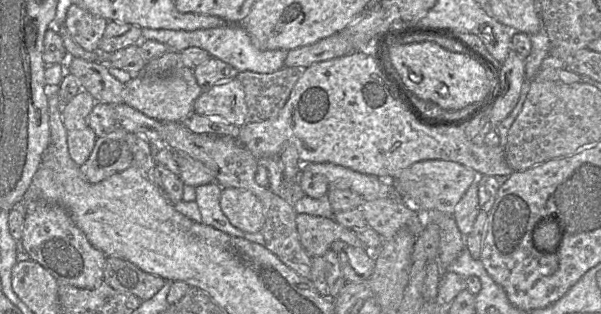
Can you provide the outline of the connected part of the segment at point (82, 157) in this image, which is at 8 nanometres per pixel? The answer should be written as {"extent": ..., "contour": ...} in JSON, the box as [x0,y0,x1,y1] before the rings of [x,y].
{"extent":[62,90,97,166],"contour":[[[85,90],[79,91],[67,103],[62,103],[62,122],[67,133],[68,151],[78,166],[88,159],[97,138],[87,124],[87,117],[95,103],[94,97]]]}

